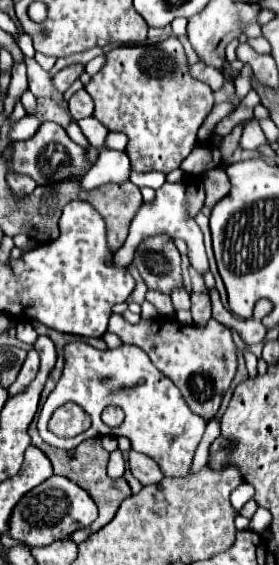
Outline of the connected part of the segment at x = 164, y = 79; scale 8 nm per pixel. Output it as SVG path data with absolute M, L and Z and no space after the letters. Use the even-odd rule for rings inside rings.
M171 36L159 44L119 46L107 52L105 66L85 86L95 102L93 116L109 130L129 136L127 156L141 172L171 172L193 150L197 130L213 108L213 90L189 76L181 42Z

